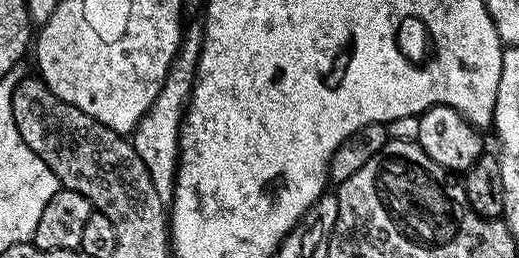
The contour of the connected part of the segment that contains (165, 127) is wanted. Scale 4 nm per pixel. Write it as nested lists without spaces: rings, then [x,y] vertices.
[[[180,53],[172,61],[168,69],[168,77],[148,113],[138,123],[132,132],[132,142],[136,153],[140,155],[148,167],[155,182],[158,193],[165,197],[173,196],[174,177],[178,169],[178,136],[182,130],[182,121],[186,114],[186,105],[190,102],[190,94],[194,88],[195,68],[185,59],[185,54]]]

